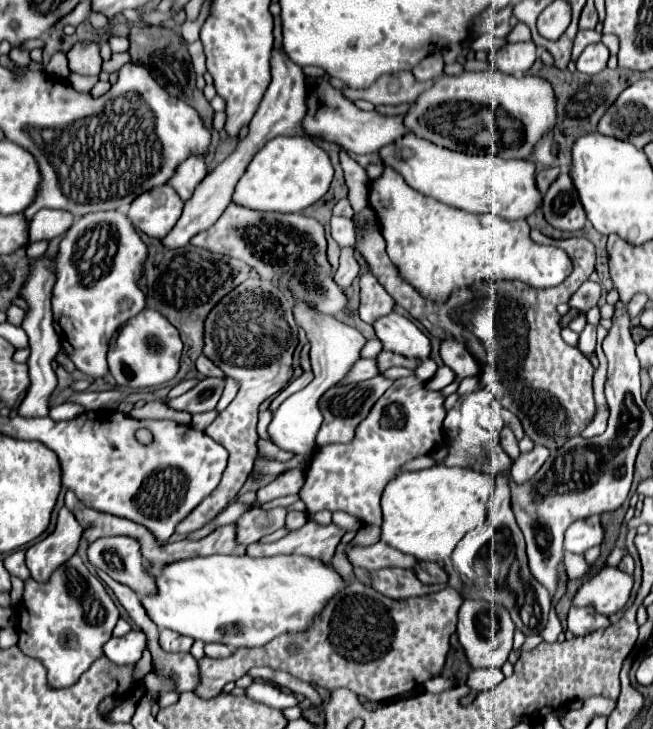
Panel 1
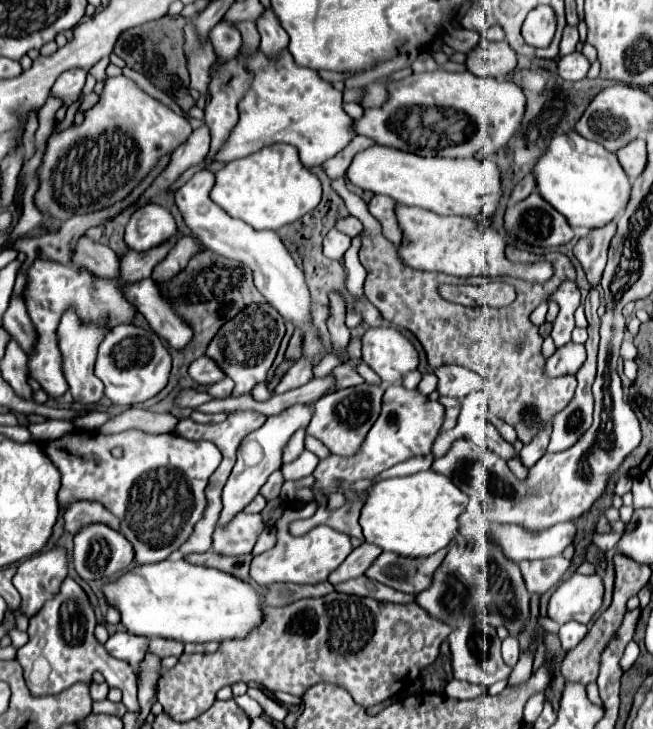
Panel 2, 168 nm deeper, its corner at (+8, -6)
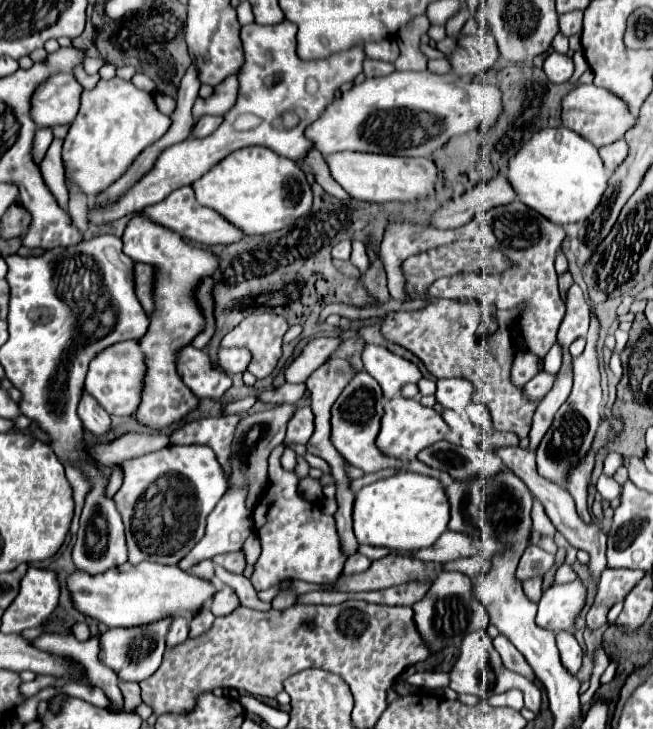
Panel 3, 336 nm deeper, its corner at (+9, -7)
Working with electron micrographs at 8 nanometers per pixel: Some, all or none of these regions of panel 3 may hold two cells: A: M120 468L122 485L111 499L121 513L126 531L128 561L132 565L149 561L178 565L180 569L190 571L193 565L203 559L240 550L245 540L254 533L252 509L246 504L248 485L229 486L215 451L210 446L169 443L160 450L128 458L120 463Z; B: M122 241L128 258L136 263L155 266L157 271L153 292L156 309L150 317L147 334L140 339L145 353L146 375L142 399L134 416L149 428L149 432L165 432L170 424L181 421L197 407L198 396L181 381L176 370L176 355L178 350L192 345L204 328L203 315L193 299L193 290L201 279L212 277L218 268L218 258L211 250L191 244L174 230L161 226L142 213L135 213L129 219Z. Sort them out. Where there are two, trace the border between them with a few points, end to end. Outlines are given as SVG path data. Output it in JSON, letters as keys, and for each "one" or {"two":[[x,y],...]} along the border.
{"A":{"two":[[229,486],[206,516],[204,533],[178,564]]},"B":"one"}

